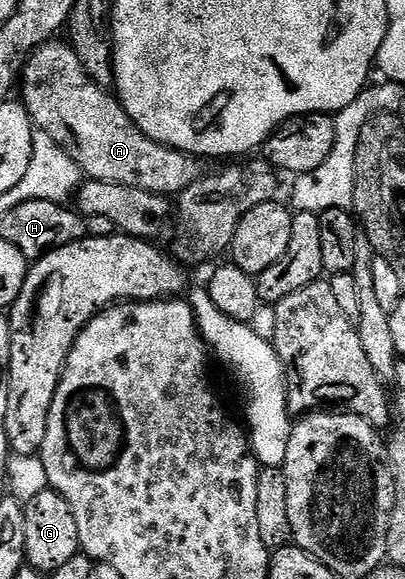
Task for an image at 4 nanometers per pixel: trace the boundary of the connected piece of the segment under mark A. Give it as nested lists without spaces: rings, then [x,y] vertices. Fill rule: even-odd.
[[[50,40],[45,45],[38,46],[29,55],[18,78],[18,93],[19,89],[22,104],[30,115],[33,126],[50,135],[54,143],[72,157],[85,178],[102,183],[114,183],[122,187],[138,187],[138,191],[179,195],[185,193],[191,185],[205,176],[205,162],[201,158],[192,157],[189,153],[172,149],[168,145],[159,145],[154,139],[147,137],[132,122],[119,100],[107,88],[94,83],[86,75],[86,71],[82,71],[82,63],[78,63],[78,55],[71,45],[63,40]]]

